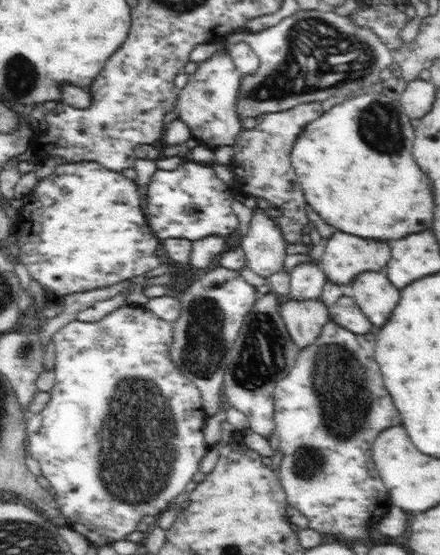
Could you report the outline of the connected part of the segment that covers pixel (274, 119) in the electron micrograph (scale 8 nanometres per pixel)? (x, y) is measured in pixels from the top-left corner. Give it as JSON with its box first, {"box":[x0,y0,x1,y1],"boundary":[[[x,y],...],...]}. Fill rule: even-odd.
{"box":[229,103,323,243],"boundary":[[[298,103],[290,109],[266,113],[261,117],[261,123],[256,123],[252,130],[242,129],[238,139],[232,146],[235,149],[233,162],[229,167],[236,175],[235,192],[253,197],[263,197],[271,201],[273,205],[279,205],[285,209],[287,219],[279,219],[279,229],[283,230],[283,238],[295,243],[301,242],[301,231],[303,231],[303,213],[307,207],[307,198],[303,193],[303,186],[291,164],[291,151],[295,140],[302,133],[303,126],[313,122],[323,113],[323,103]],[[289,219],[299,225],[283,225]]]}

